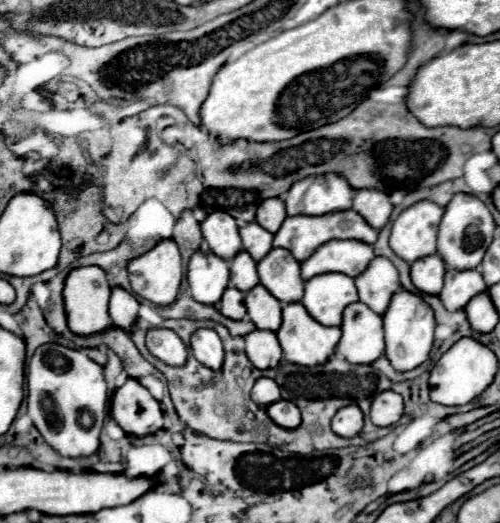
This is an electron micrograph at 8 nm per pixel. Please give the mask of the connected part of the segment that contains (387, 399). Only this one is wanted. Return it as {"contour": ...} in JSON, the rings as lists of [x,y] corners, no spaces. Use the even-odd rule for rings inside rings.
{"contour":[[[385,390],[375,396],[371,404],[371,422],[375,426],[397,424],[401,414],[403,414],[403,398],[397,392]]]}

